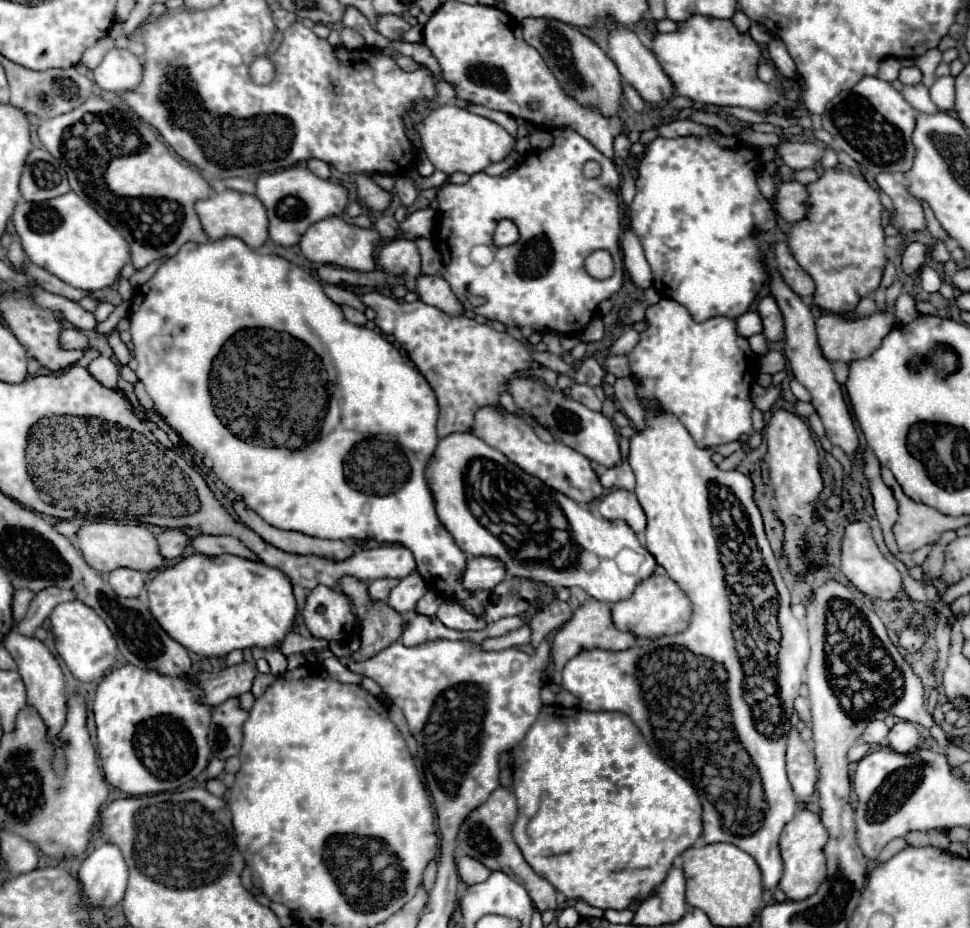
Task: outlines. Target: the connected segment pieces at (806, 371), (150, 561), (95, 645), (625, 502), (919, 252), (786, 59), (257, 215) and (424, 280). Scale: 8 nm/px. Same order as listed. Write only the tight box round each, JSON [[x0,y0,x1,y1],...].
[[771,271,859,455],[77,520,163,573],[49,599,117,683],[599,489,645,533],[901,241,929,275],[769,37,797,77],[195,189,269,249],[417,275,463,315]]

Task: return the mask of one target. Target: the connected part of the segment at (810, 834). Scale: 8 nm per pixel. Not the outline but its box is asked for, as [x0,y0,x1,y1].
[779,809,829,901]

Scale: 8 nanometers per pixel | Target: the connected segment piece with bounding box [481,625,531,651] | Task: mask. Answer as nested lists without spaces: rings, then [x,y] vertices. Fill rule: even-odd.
[[[523,625],[521,629],[511,631],[507,635],[503,635],[503,637],[485,639],[481,643],[481,649],[485,649],[485,651],[501,651],[501,649],[509,649],[509,647],[529,645],[529,641],[531,641],[531,627],[529,625]]]

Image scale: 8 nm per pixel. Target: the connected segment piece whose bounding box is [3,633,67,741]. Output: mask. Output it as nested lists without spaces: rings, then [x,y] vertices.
[[[9,633],[5,639],[3,639],[5,647],[9,649],[11,657],[15,659],[17,663],[17,671],[21,673],[23,681],[25,681],[25,687],[27,687],[27,703],[33,705],[45,725],[49,727],[49,739],[55,741],[57,739],[57,733],[61,731],[61,725],[65,723],[65,681],[63,681],[63,671],[55,659],[55,655],[47,649],[47,645],[35,637],[25,637],[25,635],[19,635],[19,633]]]

